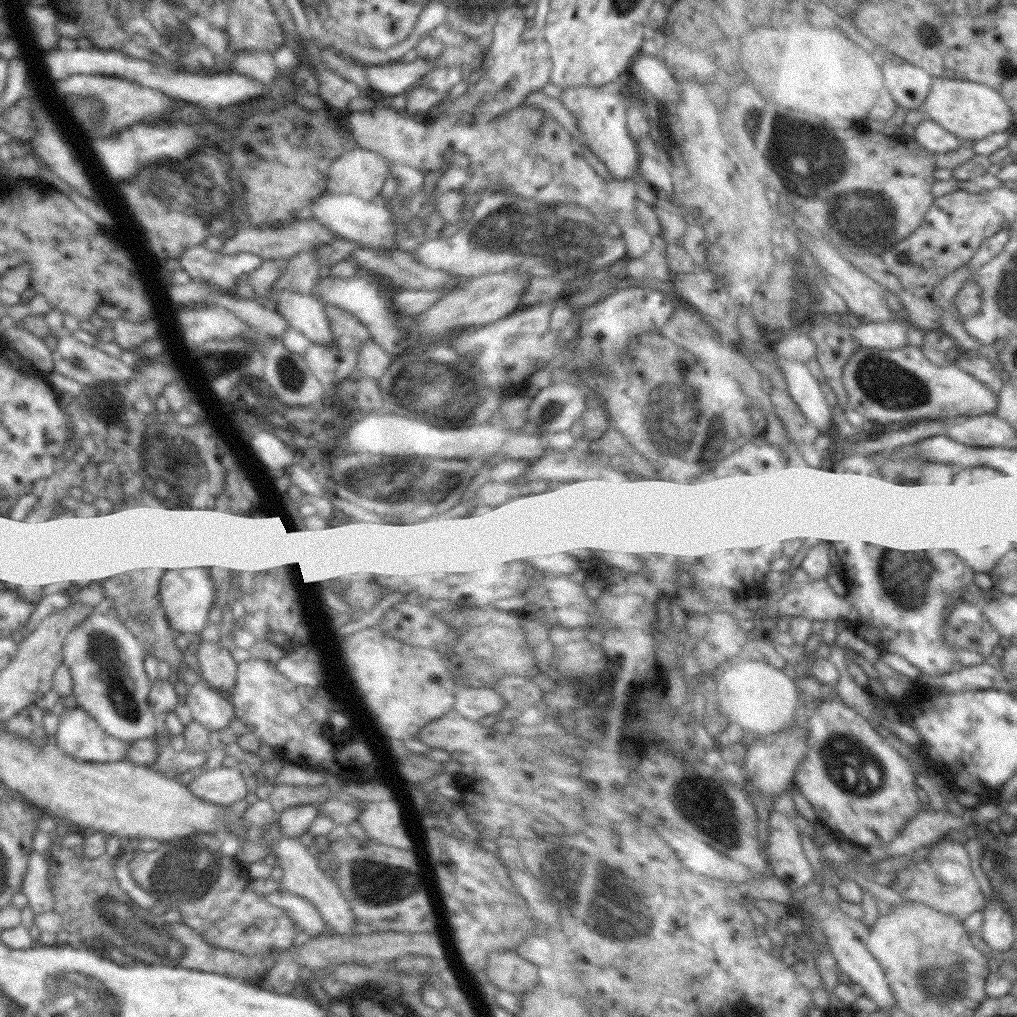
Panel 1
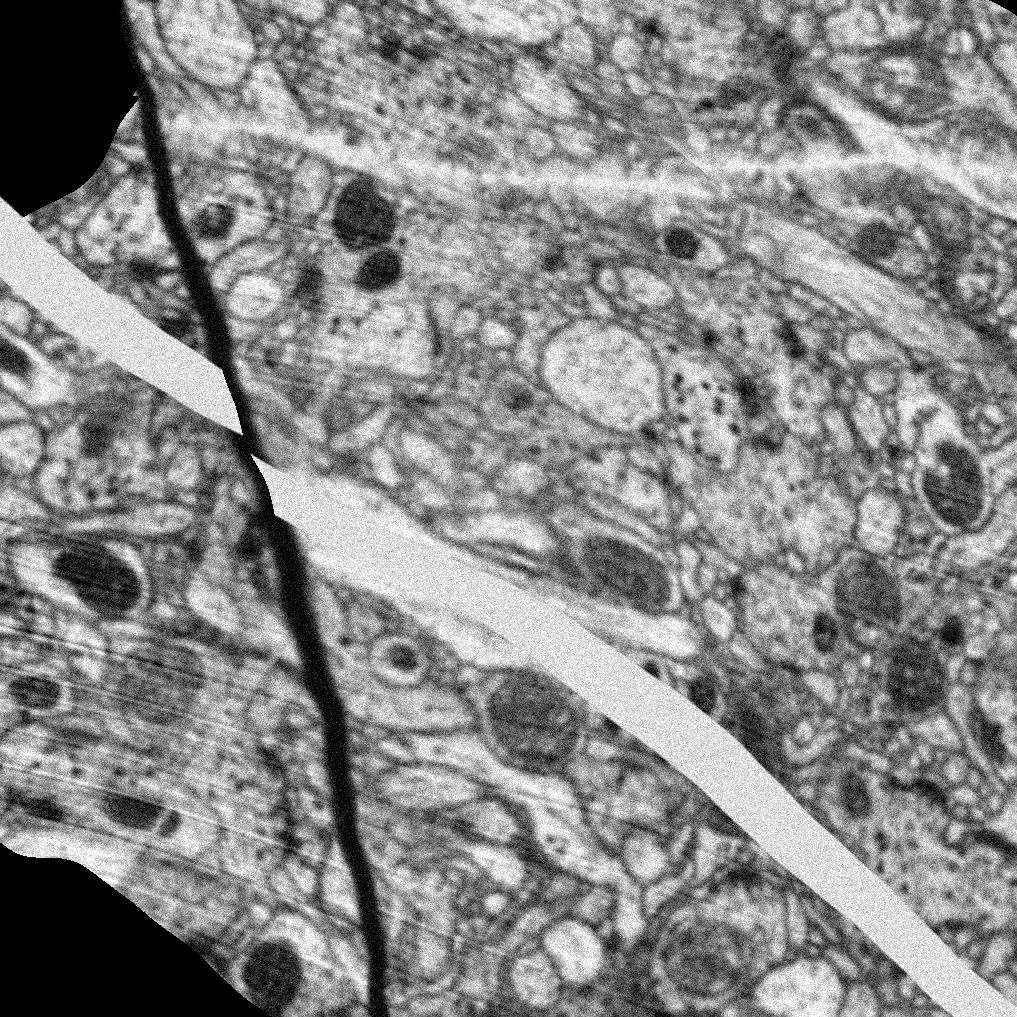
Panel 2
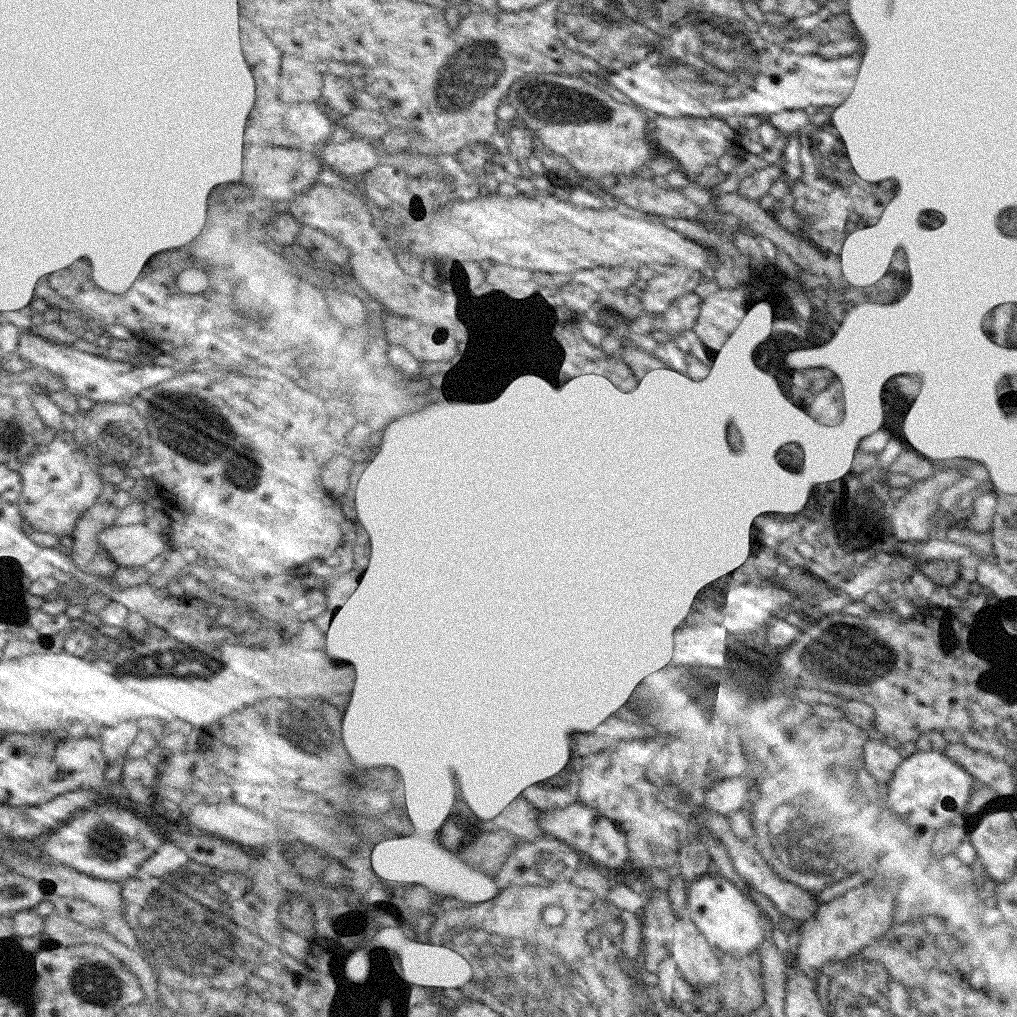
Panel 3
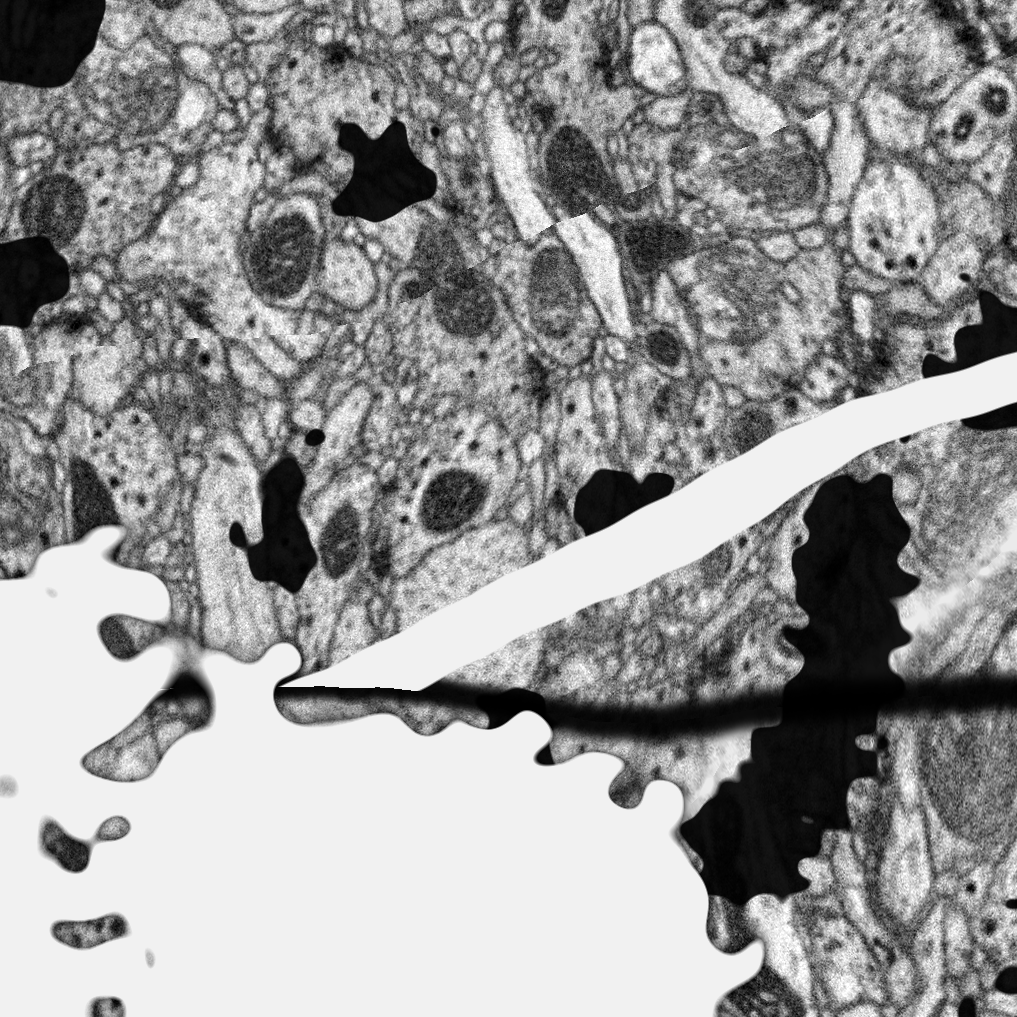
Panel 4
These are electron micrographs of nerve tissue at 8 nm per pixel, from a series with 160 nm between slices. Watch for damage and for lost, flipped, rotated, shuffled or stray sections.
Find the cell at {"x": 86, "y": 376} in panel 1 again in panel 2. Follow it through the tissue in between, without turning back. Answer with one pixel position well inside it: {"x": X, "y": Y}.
{"x": 943, "y": 732}

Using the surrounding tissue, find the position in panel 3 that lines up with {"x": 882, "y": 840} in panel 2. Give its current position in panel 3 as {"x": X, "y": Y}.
{"x": 908, "y": 675}

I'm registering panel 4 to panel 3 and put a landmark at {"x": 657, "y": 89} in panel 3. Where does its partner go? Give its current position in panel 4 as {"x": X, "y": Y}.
{"x": 57, "y": 408}

